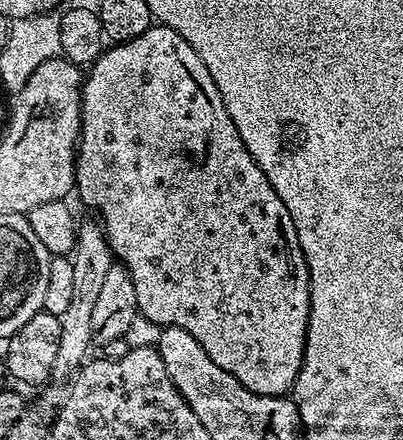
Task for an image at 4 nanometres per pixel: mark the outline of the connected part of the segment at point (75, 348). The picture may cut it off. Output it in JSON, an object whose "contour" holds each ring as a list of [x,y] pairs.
{"contour":[[[99,221],[79,223],[76,243],[70,257],[74,264],[74,289],[72,289],[70,304],[66,307],[66,312],[58,315],[62,324],[62,333],[58,339],[58,357],[54,359],[54,372],[51,376],[53,383],[64,381],[67,383],[84,365],[89,357],[88,349],[93,349],[94,346],[90,332],[94,304],[100,295],[101,285],[114,264],[112,249],[108,247],[108,237],[105,236]]]}

